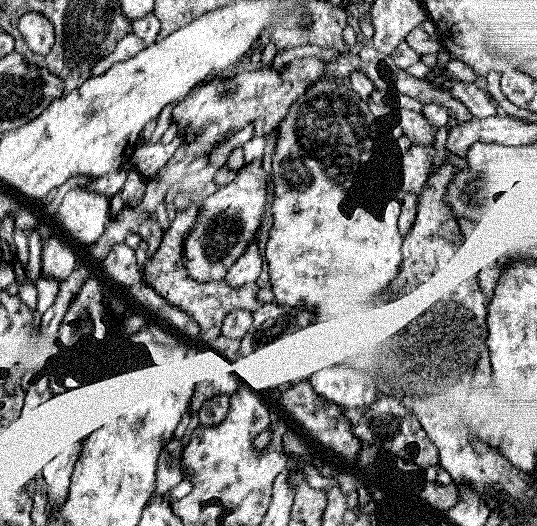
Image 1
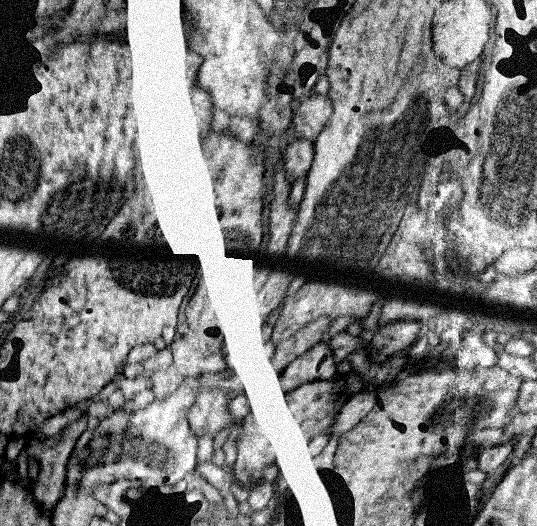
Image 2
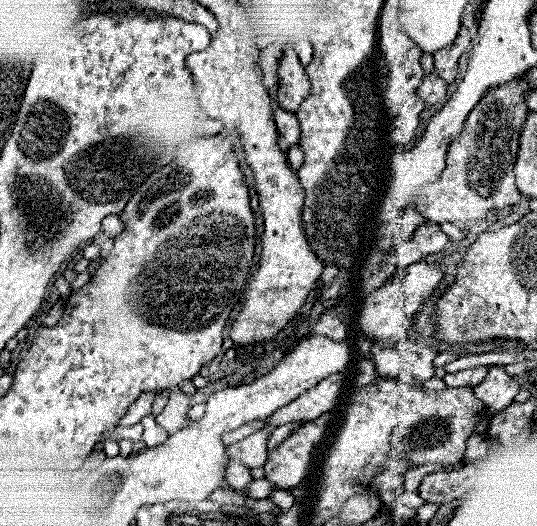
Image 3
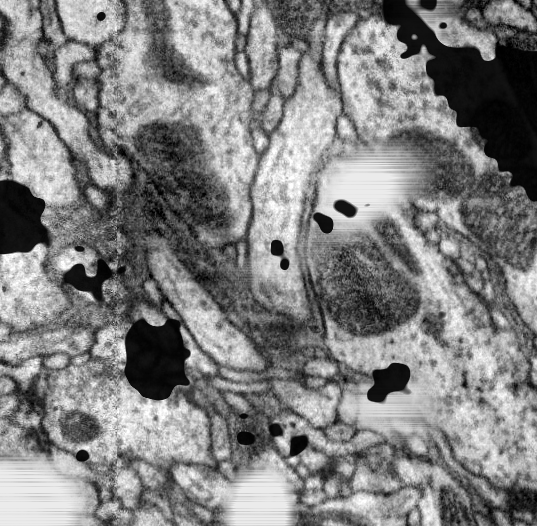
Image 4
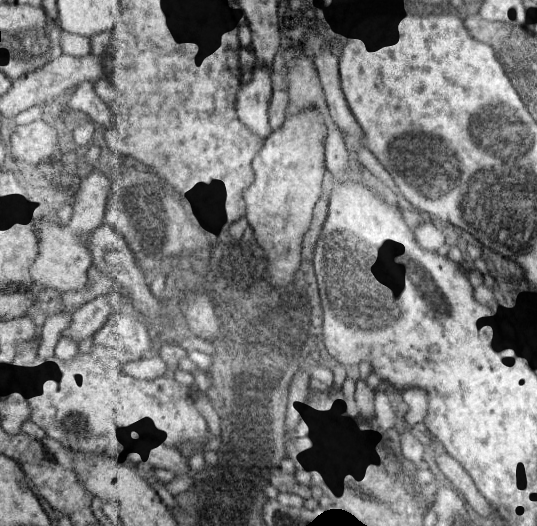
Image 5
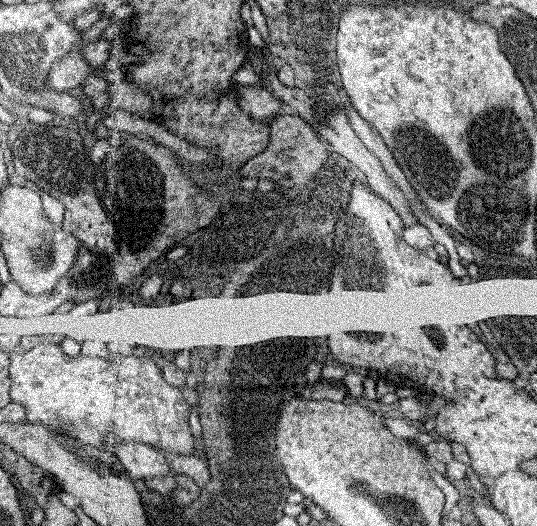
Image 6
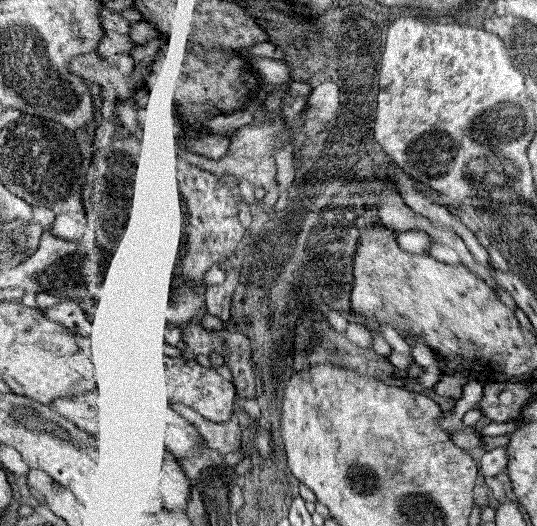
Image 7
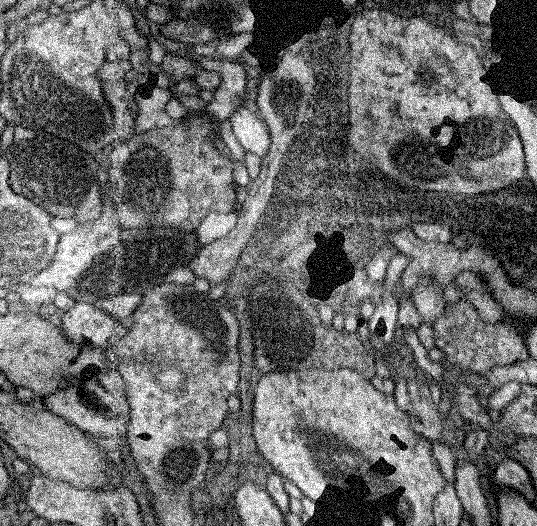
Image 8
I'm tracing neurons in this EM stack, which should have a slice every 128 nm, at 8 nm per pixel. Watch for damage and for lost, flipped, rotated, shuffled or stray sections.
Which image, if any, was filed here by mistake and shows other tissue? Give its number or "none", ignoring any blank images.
1

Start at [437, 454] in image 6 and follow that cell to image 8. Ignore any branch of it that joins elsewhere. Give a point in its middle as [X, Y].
[425, 419]

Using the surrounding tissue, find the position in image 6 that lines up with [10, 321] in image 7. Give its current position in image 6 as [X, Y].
[48, 351]

